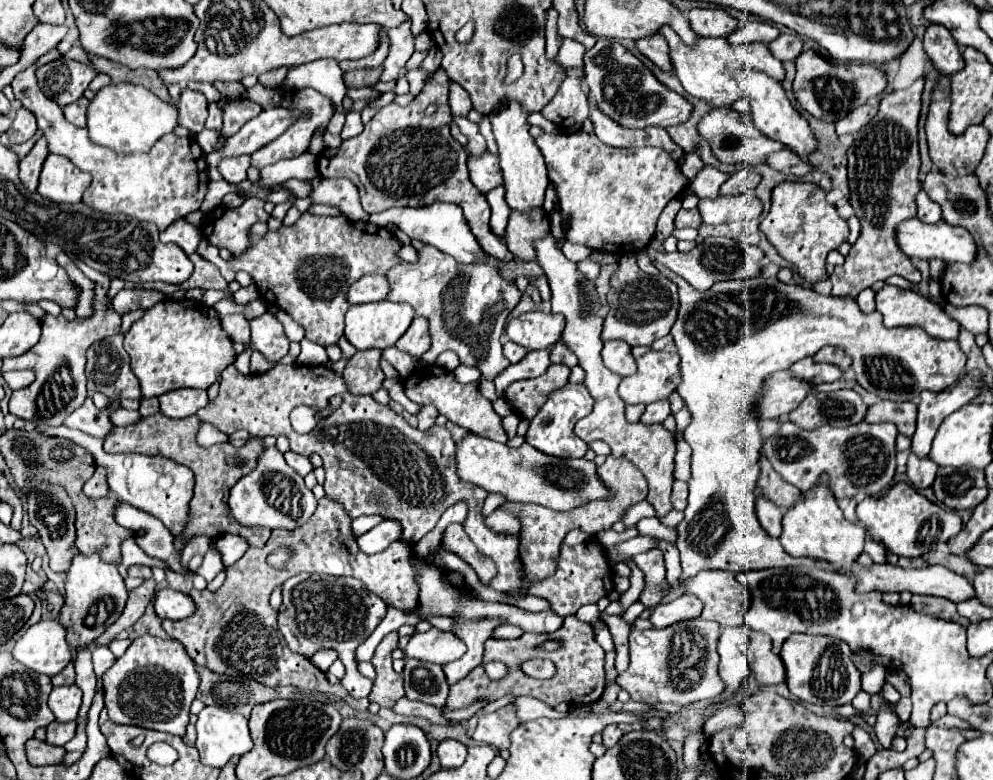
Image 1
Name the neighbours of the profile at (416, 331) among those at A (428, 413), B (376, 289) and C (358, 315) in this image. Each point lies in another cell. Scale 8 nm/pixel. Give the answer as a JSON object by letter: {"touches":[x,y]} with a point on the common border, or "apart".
{"A":"apart","B":"apart","C":{"touches":[405,330]}}

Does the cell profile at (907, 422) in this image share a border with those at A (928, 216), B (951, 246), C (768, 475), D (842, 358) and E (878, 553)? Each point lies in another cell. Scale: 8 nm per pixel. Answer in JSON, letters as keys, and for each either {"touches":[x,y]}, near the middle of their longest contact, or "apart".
{"A":"apart","B":"apart","C":"apart","D":"apart","E":"apart"}

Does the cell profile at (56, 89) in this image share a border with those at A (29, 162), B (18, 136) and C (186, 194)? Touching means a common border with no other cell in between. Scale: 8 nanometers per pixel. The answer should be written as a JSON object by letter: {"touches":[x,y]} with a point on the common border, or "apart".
{"A":"apart","B":"apart","C":{"touches":[43,90]}}

